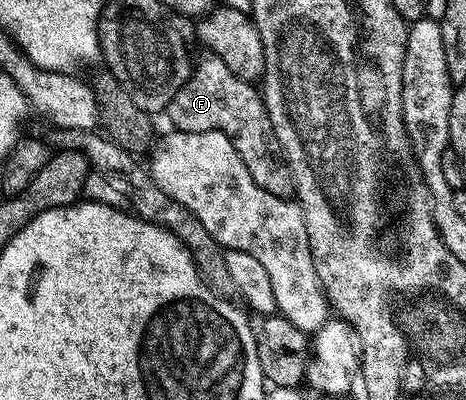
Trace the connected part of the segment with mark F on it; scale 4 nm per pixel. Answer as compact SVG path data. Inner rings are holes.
M210 54L204 57L200 64L198 61L192 67L191 76L169 102L165 116L181 132L225 134L233 142L237 154L241 154L257 186L269 190L269 194L277 194L277 198L294 197L295 179L291 167L287 165L283 147L275 137L262 91L252 81L242 80L233 70L229 70L229 66L221 58Z

